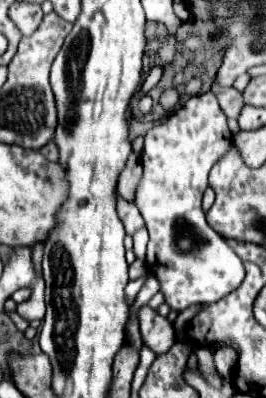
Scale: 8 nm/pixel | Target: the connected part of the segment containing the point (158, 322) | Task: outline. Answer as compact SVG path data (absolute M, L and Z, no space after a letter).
M149 306L141 308L141 312L139 312L139 324L141 324L143 344L149 346L157 356L165 354L173 346L175 332L173 332L171 322L167 322L167 318L161 318Z

